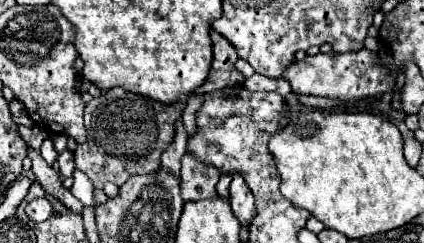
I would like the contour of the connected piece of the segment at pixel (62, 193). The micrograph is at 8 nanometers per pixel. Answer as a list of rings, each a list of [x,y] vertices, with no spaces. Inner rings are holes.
[[[28,146],[28,158],[32,160],[32,172],[34,172],[34,176],[36,176],[36,182],[42,184],[42,188],[44,188],[48,194],[52,194],[54,198],[58,198],[64,206],[72,208],[72,212],[82,212],[82,202],[80,202],[78,198],[74,198],[72,192],[62,186],[60,176],[56,174],[56,170],[54,170],[52,166],[48,166],[48,164],[44,162],[44,158],[40,156],[40,152],[36,152],[36,150],[32,150],[32,148]]]

